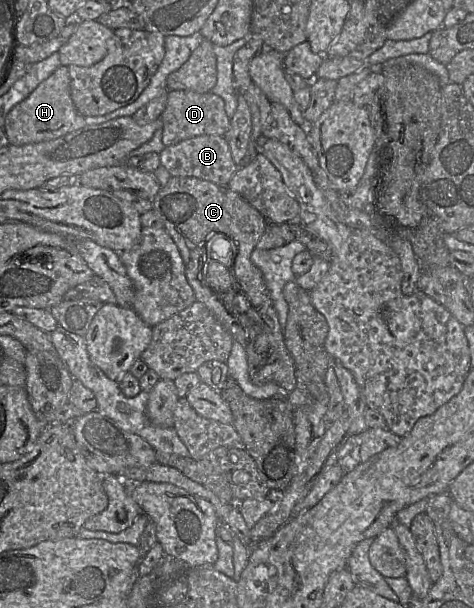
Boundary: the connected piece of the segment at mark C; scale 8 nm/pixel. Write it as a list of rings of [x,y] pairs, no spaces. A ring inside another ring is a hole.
[[[171,176],[152,201],[152,210],[179,249],[185,265],[186,278],[194,291],[196,301],[206,306],[235,341],[244,348],[249,344],[253,354],[256,353],[254,349],[256,340],[261,339],[266,345],[267,350],[264,354],[268,360],[263,366],[254,365],[259,372],[251,378],[252,383],[255,385],[275,383],[284,393],[291,392],[296,385],[295,363],[286,348],[283,327],[279,323],[264,277],[251,261],[251,253],[269,224],[267,219],[228,186],[196,177]],[[216,235],[225,235],[227,238],[219,238]],[[211,237],[217,239],[214,244],[217,243],[222,247],[222,252],[217,252],[218,257],[221,257],[219,253],[226,253],[228,245],[231,249],[229,253],[227,252],[228,257],[211,260],[227,265],[228,271],[227,269],[225,271],[231,273],[229,285],[219,286],[217,289],[213,289],[202,276],[207,243]],[[250,327],[261,329],[255,341],[250,340]]]

